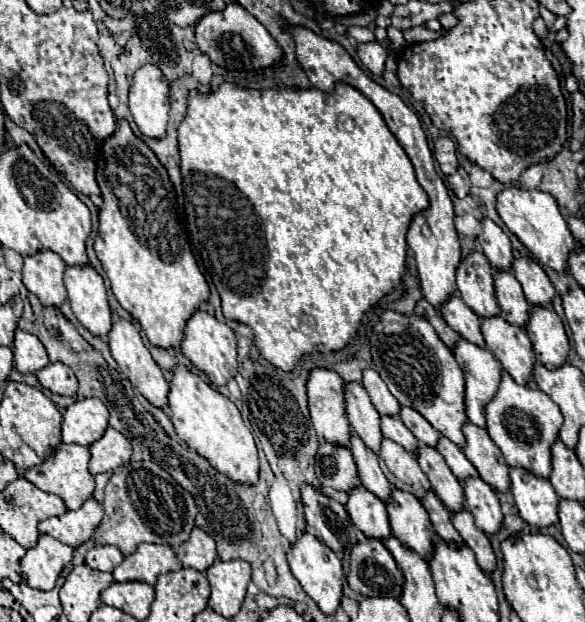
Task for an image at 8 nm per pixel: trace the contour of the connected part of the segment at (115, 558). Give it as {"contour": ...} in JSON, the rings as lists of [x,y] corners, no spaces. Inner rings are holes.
{"contour":[[[94,545],[86,555],[86,565],[98,571],[112,571],[124,561],[124,553],[114,545]]]}

